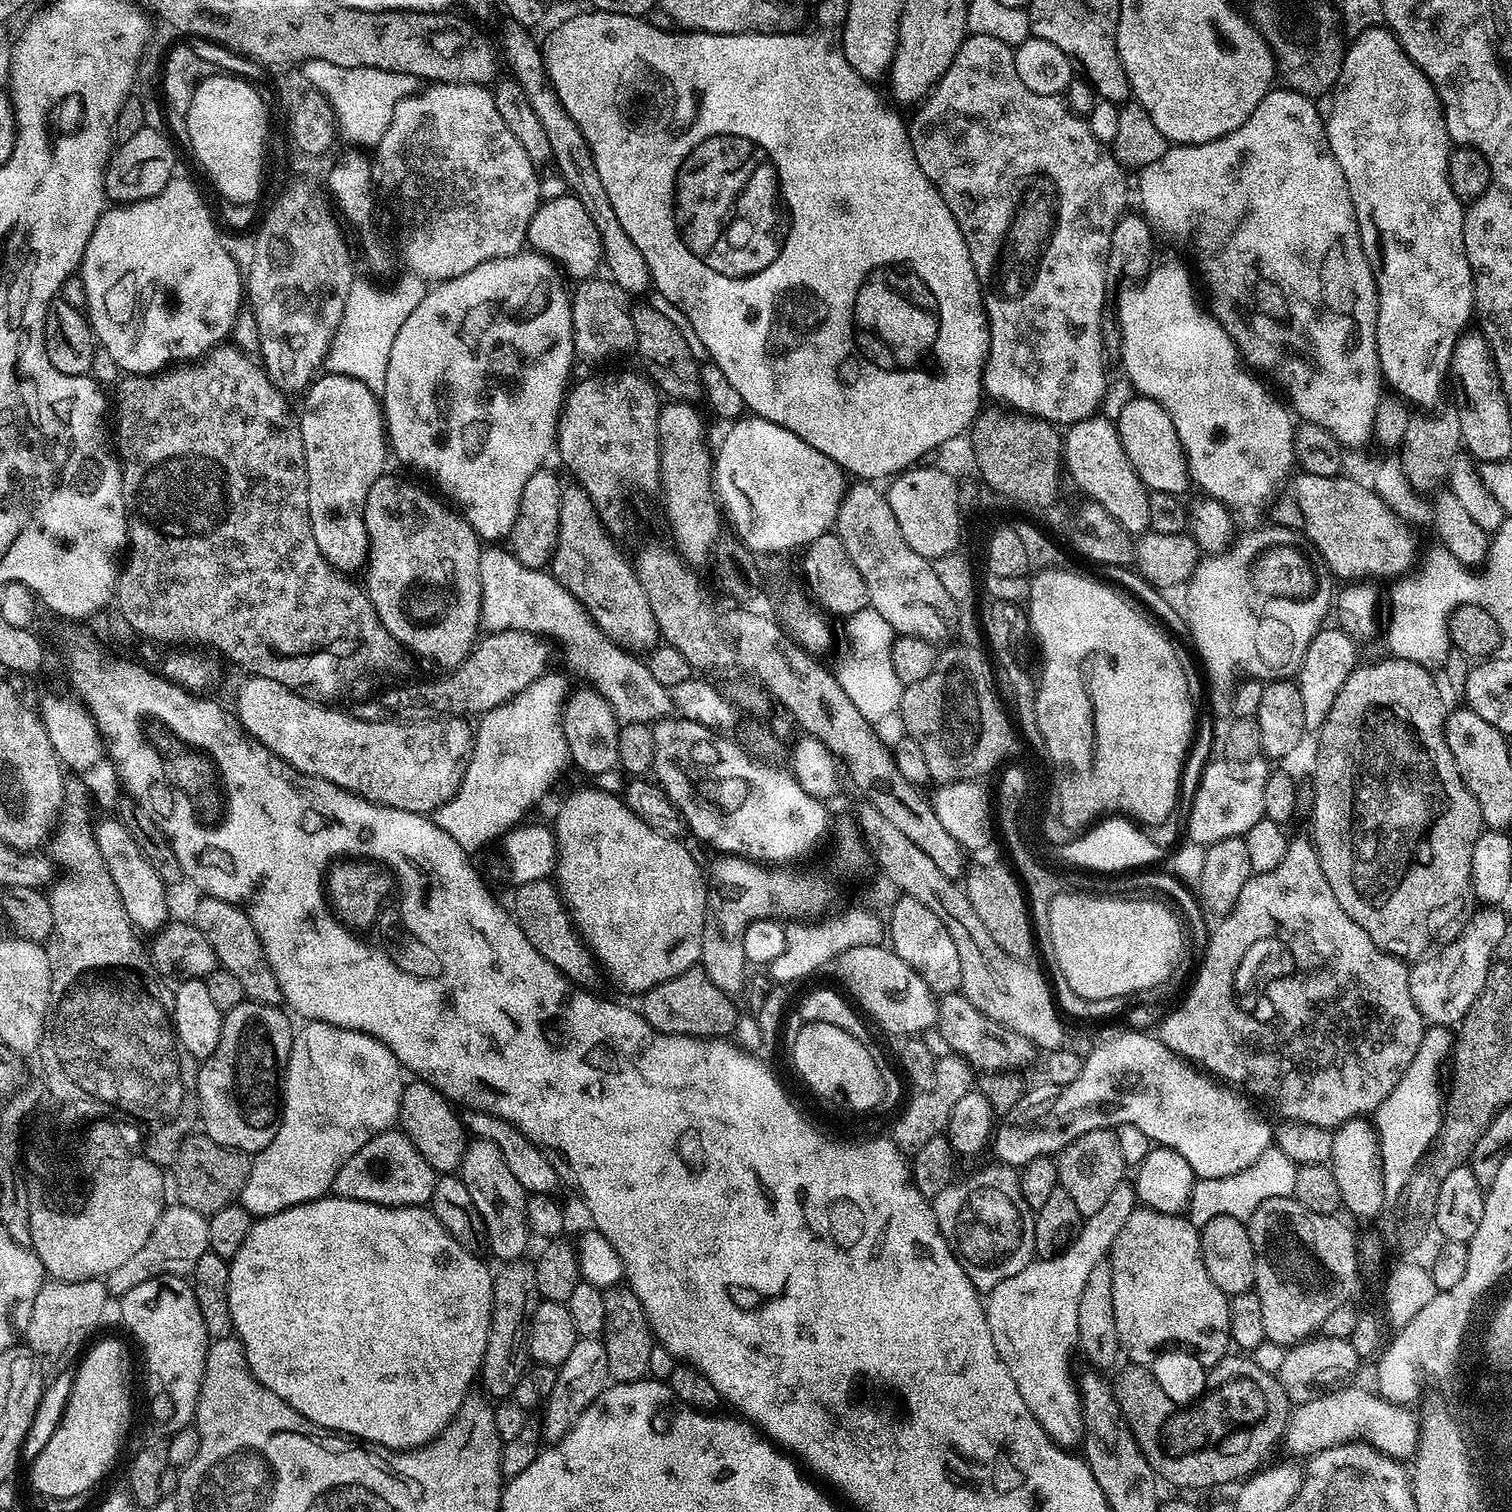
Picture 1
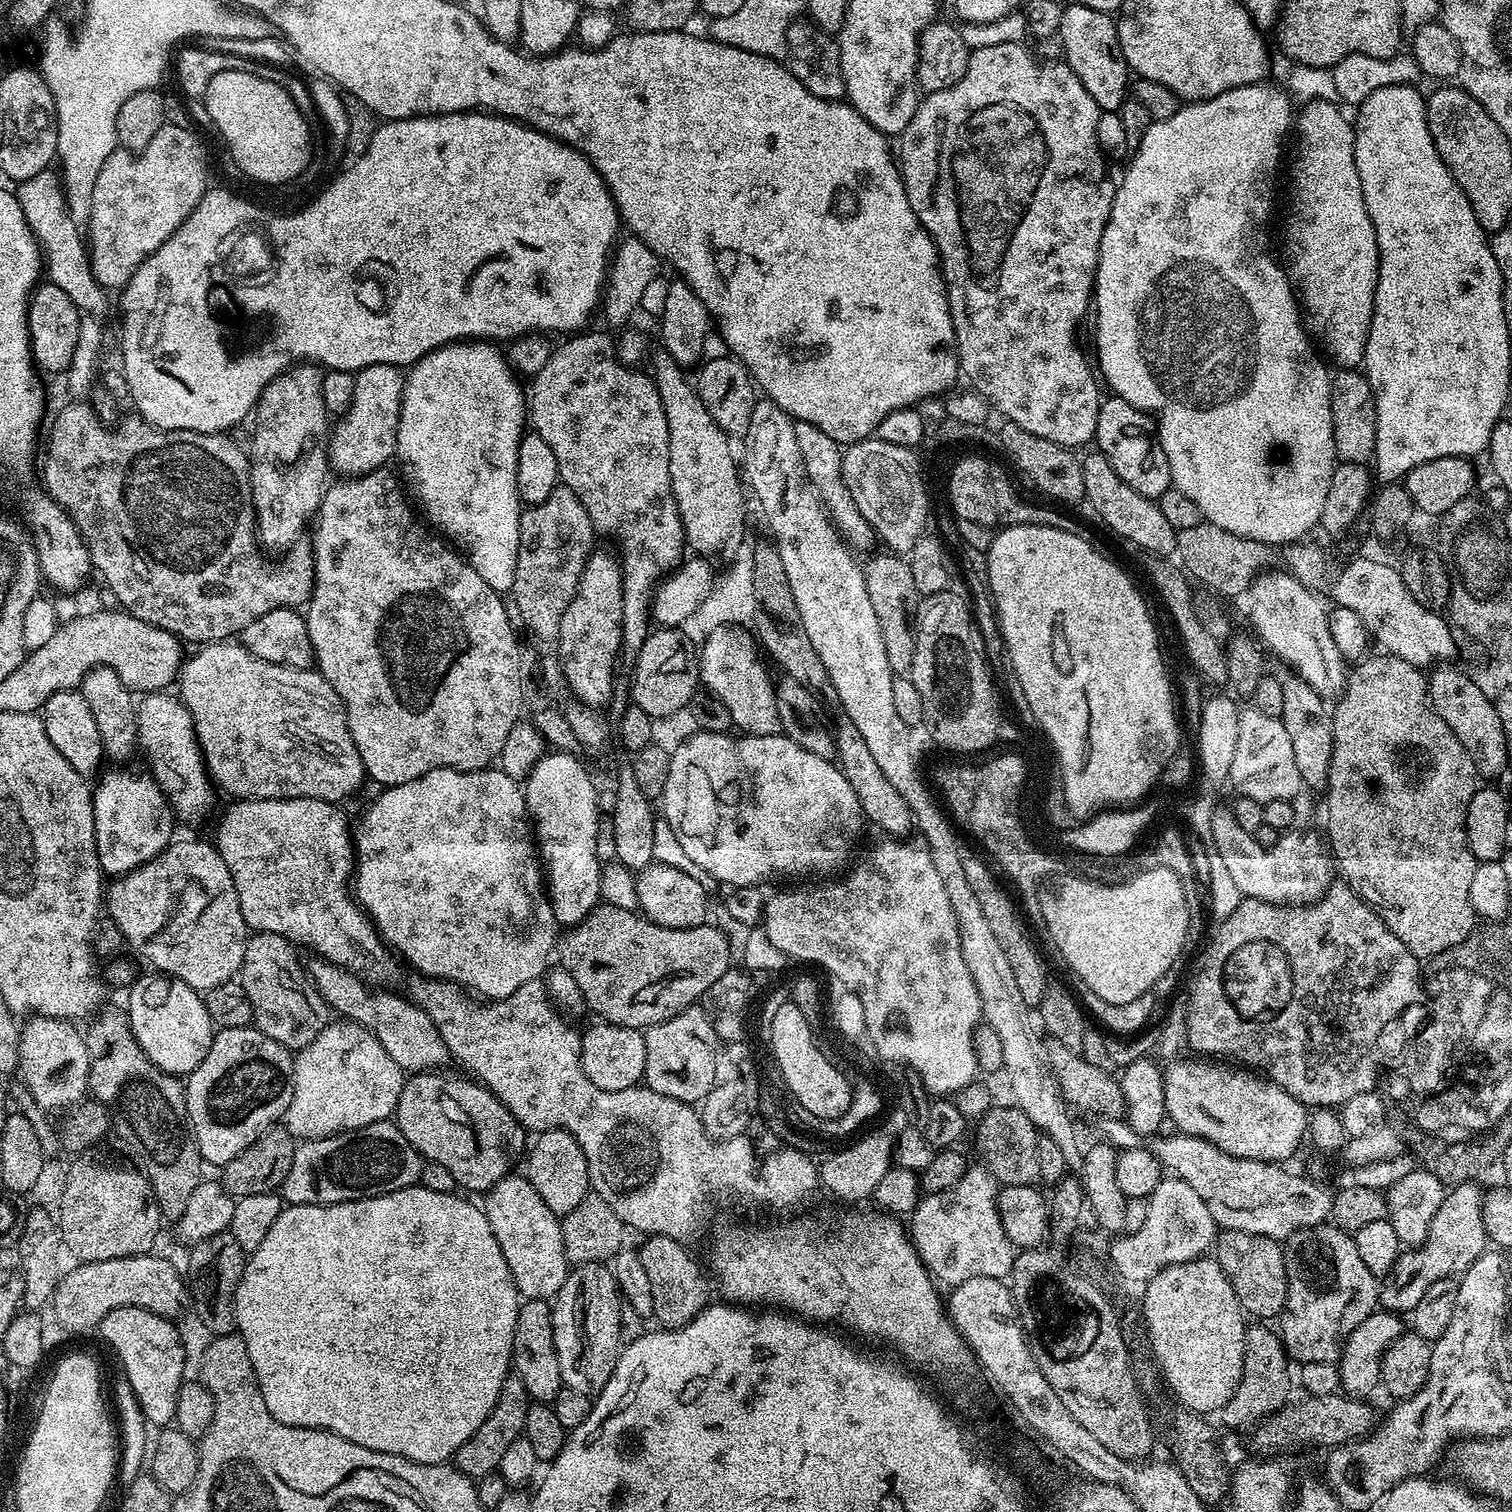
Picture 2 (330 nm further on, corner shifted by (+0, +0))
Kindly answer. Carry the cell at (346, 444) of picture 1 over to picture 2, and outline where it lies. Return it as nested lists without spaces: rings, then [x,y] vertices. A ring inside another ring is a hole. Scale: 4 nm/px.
[[[375,364],[374,366],[366,366],[361,372],[355,373],[356,381],[354,382],[354,394],[350,406],[339,417],[340,420],[335,421],[334,427],[331,429],[328,437],[328,462],[333,473],[339,474],[344,478],[359,478],[365,476],[368,472],[373,472],[376,468],[383,468],[389,462],[388,459],[393,459],[396,456],[396,439],[398,438],[398,426],[400,425],[400,399],[404,393],[404,377],[405,373],[401,371],[395,364]]]

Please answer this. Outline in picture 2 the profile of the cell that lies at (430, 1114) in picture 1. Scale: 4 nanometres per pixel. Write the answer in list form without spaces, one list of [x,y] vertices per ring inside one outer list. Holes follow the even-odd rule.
[[[433,1070],[430,1072],[417,1072],[409,1075],[407,1079],[405,1079],[404,1085],[402,1086],[402,1094],[398,1098],[398,1106],[394,1113],[394,1123],[396,1123],[402,1130],[402,1134],[406,1138],[406,1142],[410,1142],[410,1146],[414,1146],[414,1150],[420,1153],[421,1157],[423,1157],[425,1161],[433,1160],[434,1162],[439,1162],[442,1166],[446,1166],[446,1170],[450,1170],[450,1174],[454,1174],[456,1183],[461,1189],[469,1188],[472,1192],[483,1194],[487,1192],[489,1188],[495,1186],[503,1176],[509,1175],[509,1173],[515,1169],[512,1167],[515,1166],[516,1159],[518,1159],[519,1156],[521,1159],[521,1157],[525,1155],[526,1140],[524,1144],[524,1136],[526,1137],[526,1130],[514,1118],[514,1114],[510,1114],[510,1110],[506,1105],[503,1104],[502,1101],[485,1085],[472,1078],[464,1078],[468,1080],[447,1080],[446,1077],[440,1075],[444,1074]]]

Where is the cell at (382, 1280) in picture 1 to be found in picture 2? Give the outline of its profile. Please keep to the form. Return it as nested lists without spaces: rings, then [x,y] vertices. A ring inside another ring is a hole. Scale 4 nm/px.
[[[419,1186],[394,1190],[381,1196],[364,1196],[361,1200],[344,1200],[340,1204],[288,1204],[281,1207],[278,1218],[274,1218],[274,1226],[270,1226],[270,1230],[266,1233],[265,1240],[260,1243],[258,1250],[254,1250],[247,1257],[244,1273],[238,1282],[234,1297],[236,1332],[246,1342],[246,1354],[250,1354],[250,1366],[254,1366],[254,1374],[258,1378],[258,1390],[262,1390],[262,1402],[266,1402],[266,1410],[270,1410],[270,1414],[274,1414],[278,1422],[299,1428],[321,1428],[338,1434],[350,1442],[358,1442],[358,1446],[401,1456],[419,1464],[442,1464],[451,1461],[456,1451],[462,1446],[462,1442],[469,1440],[478,1430],[478,1426],[486,1422],[490,1410],[494,1410],[504,1380],[509,1376],[512,1368],[514,1326],[520,1313],[521,1303],[522,1297],[510,1274],[510,1266],[506,1266],[506,1258],[502,1258],[502,1246],[498,1246],[498,1238],[494,1238],[494,1230],[490,1230],[490,1222],[486,1218],[483,1207],[476,1205],[475,1208],[470,1201],[463,1200],[460,1194],[434,1194],[434,1190],[426,1190]]]

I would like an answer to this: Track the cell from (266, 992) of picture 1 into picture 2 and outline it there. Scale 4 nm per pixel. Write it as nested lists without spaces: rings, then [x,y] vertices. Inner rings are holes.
[[[257,932],[249,935],[238,973],[238,982],[246,990],[246,998],[250,998],[255,1027],[289,1050],[299,1050],[314,1042],[314,1038],[318,1038],[330,1022],[330,1009],[324,1003],[322,994],[318,994],[299,954],[286,938],[269,932]]]

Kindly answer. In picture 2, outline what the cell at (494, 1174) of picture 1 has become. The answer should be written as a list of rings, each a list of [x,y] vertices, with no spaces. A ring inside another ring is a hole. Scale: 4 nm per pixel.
[[[516,1175],[503,1176],[495,1186],[483,1193],[482,1207],[490,1222],[490,1230],[494,1230],[494,1238],[498,1238],[498,1246],[502,1246],[502,1258],[506,1258],[506,1266],[510,1266],[510,1274],[521,1297],[524,1300],[548,1300],[555,1297],[570,1271],[570,1261],[562,1242],[561,1217],[555,1216],[550,1206],[538,1198],[538,1190],[534,1190],[527,1175]]]

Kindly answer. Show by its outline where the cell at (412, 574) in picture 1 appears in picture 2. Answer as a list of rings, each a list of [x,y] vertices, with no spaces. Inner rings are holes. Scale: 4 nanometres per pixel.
[[[387,467],[376,468],[359,478],[340,478],[337,479],[337,484],[336,481],[329,483],[324,489],[320,510],[314,520],[316,537],[311,537],[310,540],[312,557],[316,563],[316,581],[312,587],[312,599],[306,605],[308,633],[315,667],[324,675],[326,682],[334,686],[338,698],[344,703],[348,729],[354,738],[354,746],[358,746],[358,754],[362,758],[367,779],[377,780],[380,786],[405,784],[414,778],[422,778],[430,770],[439,768],[479,772],[481,768],[495,765],[502,754],[502,746],[506,746],[506,737],[510,735],[510,730],[514,730],[514,726],[521,723],[520,707],[524,704],[520,646],[516,642],[512,620],[504,609],[505,597],[490,586],[486,586],[486,582],[482,582],[482,577],[478,575],[478,570],[474,570],[474,566],[470,566],[459,551],[449,547],[439,535],[431,536],[427,532],[429,529],[416,521],[411,506],[404,501],[395,478],[388,471]]]

